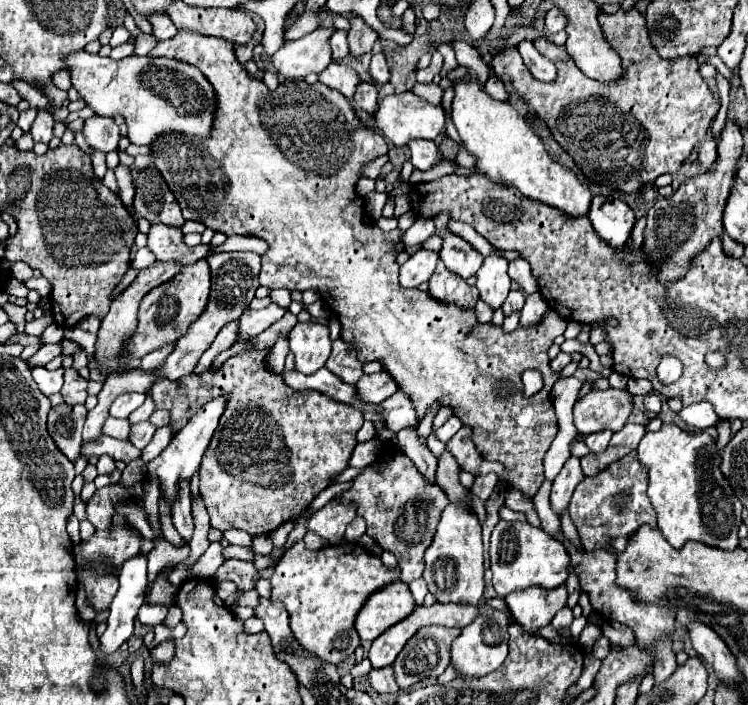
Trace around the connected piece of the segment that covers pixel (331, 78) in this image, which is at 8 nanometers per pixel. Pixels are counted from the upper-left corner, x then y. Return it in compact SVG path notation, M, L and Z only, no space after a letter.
M332 62L322 74L320 74L320 82L326 84L332 90L338 90L342 96L352 98L356 92L356 86L360 84L360 78L356 74L354 68L350 68L348 64L338 64Z

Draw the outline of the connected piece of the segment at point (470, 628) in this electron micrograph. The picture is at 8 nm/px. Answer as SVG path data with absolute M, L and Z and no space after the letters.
M484 606L474 622L462 628L462 634L452 644L452 664L456 666L458 676L484 676L494 672L508 656L508 626L510 620L504 612Z

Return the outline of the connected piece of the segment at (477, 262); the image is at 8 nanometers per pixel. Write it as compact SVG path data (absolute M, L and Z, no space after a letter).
M446 230L442 234L442 240L444 240L444 244L438 254L450 272L454 272L462 278L470 278L472 274L478 272L484 256L480 252L476 252L472 244L468 244L464 238L456 236L450 230Z

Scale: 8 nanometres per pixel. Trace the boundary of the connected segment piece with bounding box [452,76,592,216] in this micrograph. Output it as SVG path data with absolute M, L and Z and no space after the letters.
M476 78L454 80L452 120L470 154L478 158L482 174L498 184L518 188L526 198L550 204L568 216L584 216L590 210L590 190L566 166L554 162L532 126L510 104L498 102L486 94Z

